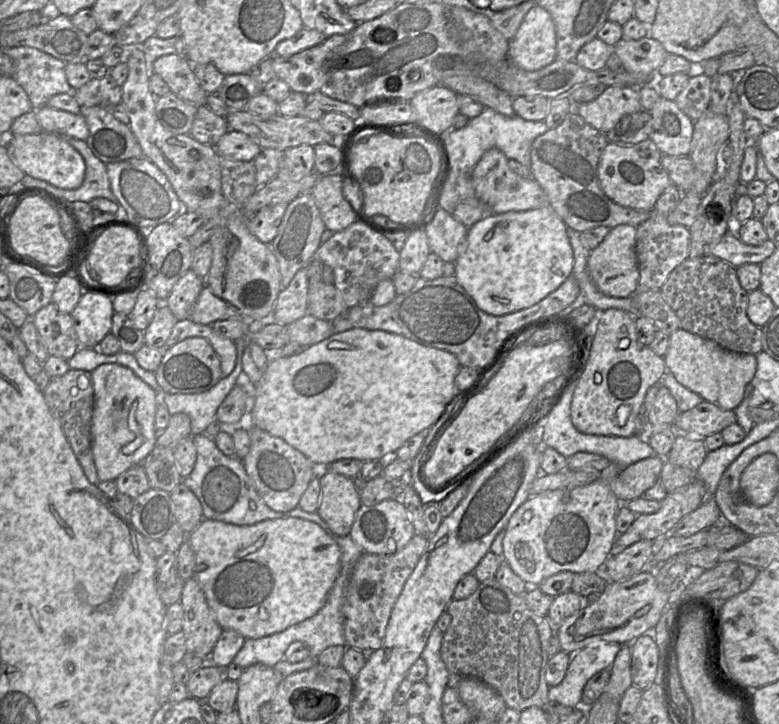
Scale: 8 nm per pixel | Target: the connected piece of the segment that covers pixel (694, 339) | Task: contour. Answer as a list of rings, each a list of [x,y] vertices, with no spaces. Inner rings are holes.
[[[677,329],[669,335],[669,347],[663,356],[666,370],[689,390],[725,410],[735,410],[743,401],[746,386],[757,370],[756,355],[736,353],[722,348],[716,342]]]

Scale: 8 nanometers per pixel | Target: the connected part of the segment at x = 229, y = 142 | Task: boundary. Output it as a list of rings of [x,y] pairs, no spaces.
[[[229,129],[214,146],[221,158],[253,161],[261,147],[244,133]]]

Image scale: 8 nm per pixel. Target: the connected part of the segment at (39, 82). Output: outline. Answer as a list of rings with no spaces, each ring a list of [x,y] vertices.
[[[28,46],[3,48],[3,51],[12,58],[13,78],[27,93],[33,110],[46,106],[54,95],[72,93],[63,61]]]

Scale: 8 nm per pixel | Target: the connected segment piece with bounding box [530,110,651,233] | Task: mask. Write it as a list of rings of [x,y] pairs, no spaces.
[[[572,110],[557,128],[548,129],[539,135],[531,146],[531,177],[541,186],[549,204],[564,223],[581,233],[599,226],[612,229],[621,224],[628,224],[637,227],[651,216],[651,211],[635,210],[613,202],[602,191],[597,176],[597,168],[601,154],[608,142],[606,134],[593,128]]]

